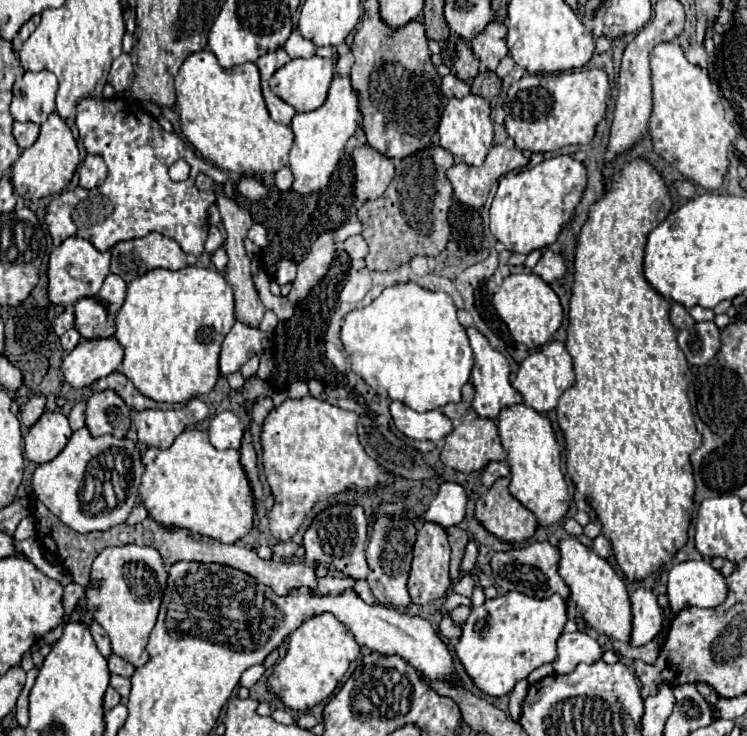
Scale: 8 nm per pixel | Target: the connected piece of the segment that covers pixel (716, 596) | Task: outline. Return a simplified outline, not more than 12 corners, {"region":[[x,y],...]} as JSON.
{"region":[[706,560],[680,562],[668,572],[674,612],[716,608],[726,578]]}

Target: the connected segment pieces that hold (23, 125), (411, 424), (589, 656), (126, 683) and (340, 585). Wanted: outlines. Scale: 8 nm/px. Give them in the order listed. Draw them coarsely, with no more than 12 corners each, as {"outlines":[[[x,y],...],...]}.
{"outlines":[[[14,122],[14,138],[24,150],[36,142],[40,126]],[[392,402],[396,428],[414,440],[442,440],[452,422],[440,410]],[[584,632],[558,638],[558,674],[602,658],[600,644]],[[118,674],[110,676],[112,686],[122,698],[130,694],[130,680]],[[354,578],[318,580],[320,594],[338,594],[356,584]]]}

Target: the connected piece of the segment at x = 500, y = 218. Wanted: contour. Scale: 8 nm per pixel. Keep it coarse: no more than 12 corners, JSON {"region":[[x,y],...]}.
{"region":[[572,156],[504,176],[490,232],[510,252],[556,242],[586,188]]}

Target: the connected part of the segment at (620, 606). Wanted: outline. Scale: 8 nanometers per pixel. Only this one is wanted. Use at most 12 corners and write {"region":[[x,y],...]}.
{"region":[[574,536],[560,540],[558,574],[598,634],[628,642],[626,586]]}

